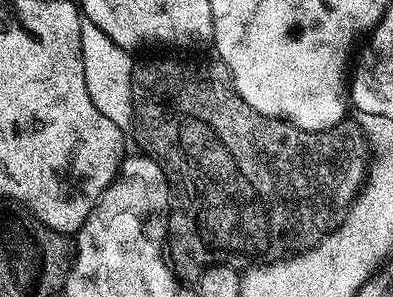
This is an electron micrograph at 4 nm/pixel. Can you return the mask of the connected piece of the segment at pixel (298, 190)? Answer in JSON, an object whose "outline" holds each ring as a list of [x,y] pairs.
{"outline":[[[212,58],[212,60],[151,60],[148,64],[136,63],[131,74],[130,127],[132,129],[135,128],[135,140],[139,143],[138,151],[142,155],[148,156],[153,162],[157,162],[157,166],[165,174],[167,183],[171,185],[171,211],[167,214],[166,251],[168,253],[179,251],[179,256],[183,259],[184,266],[187,268],[195,267],[197,268],[196,270],[204,270],[216,264],[232,268],[234,264],[255,264],[255,260],[275,260],[275,256],[283,256],[283,252],[299,252],[299,248],[307,248],[307,244],[315,244],[315,240],[319,240],[319,236],[323,236],[323,232],[336,232],[341,227],[343,219],[350,212],[351,205],[355,202],[355,197],[359,195],[369,176],[369,163],[367,164],[369,141],[367,139],[367,133],[361,130],[361,126],[354,119],[345,118],[340,124],[334,124],[325,130],[305,130],[304,128],[298,128],[296,124],[290,124],[288,120],[279,120],[276,116],[261,114],[257,110],[253,110],[253,106],[249,106],[249,102],[245,102],[245,98],[241,98],[241,94],[235,89],[231,71],[218,58]]]}

